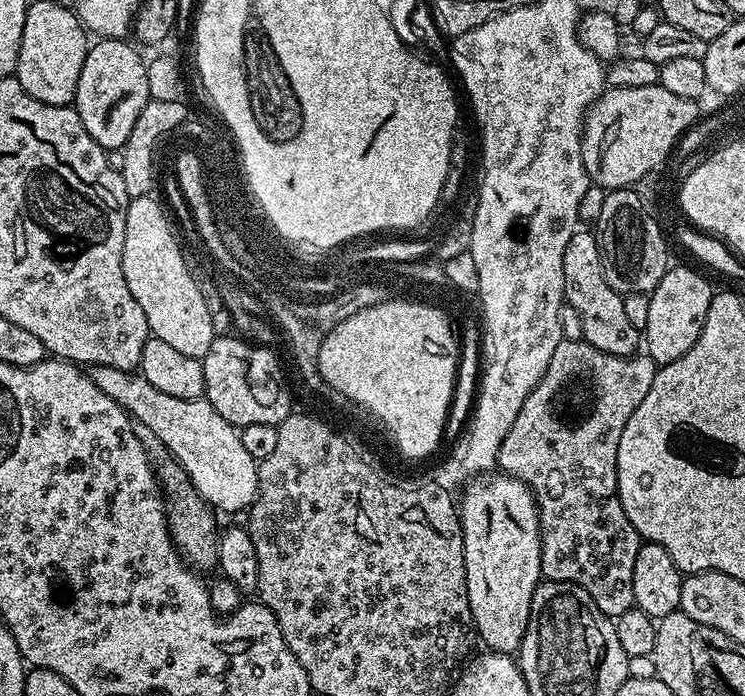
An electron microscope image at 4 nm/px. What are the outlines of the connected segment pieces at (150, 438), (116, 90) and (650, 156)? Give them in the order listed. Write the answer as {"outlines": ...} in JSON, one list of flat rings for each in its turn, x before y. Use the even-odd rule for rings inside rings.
{"outlines":[[[133,421,132,429,137,435,142,446,149,452,149,459,152,461,153,468,156,471,157,479,161,483,166,502,166,511,168,513,168,528,179,550,181,557,197,571,214,568,218,564,217,560,217,542,219,540,219,527,216,528,216,520,213,509,205,503,192,487,188,475,184,472,172,455,168,452,165,445,161,442,154,430,147,425]],[[124,38,97,39,88,49,86,62,82,62,82,74,78,74,75,110,82,118,82,126,86,126,86,134,105,150,123,149,130,130,134,130,134,122,138,122,138,114,142,114,150,99,145,57,140,57,128,42]],[[660,83,633,88,609,87,601,92,584,118,584,133,580,135,582,166,586,166,589,181,595,187,605,190,635,186,638,178,649,171,652,165,665,163,668,152,680,144,680,135,695,122,700,106,695,100,678,98,678,94,670,94,670,90,666,90]]]}

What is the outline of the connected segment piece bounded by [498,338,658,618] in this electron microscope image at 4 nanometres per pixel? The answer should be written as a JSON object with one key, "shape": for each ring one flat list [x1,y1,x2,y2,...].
{"shape":[[565,338,561,340,560,345,554,350,554,358,550,358,550,366,546,366,546,374,542,374,542,378,538,382,538,386,533,392,528,395,526,402,522,402,522,410,518,410,518,418,514,418,514,426,510,426,510,434,506,434,506,438,500,447,500,459,498,468,501,473,513,476,515,480,521,482,532,491,532,497,536,500,536,509,540,515,540,549,542,550,542,566,540,567,540,575,546,580,557,580,558,582,570,582,574,586,578,586,582,590,586,590,586,594,590,594,590,598,594,598,594,602,598,606,598,610,602,610,602,614,613,618,626,614,626,610,634,607,634,558,638,558,638,550,642,543,642,537,638,534,638,530,634,530,634,526,630,522,630,518,626,518,626,510,622,510,622,502,618,494,618,442,622,438,622,430,626,430,626,422,630,422,630,414,634,414,634,410,638,410,638,406,642,402,642,398,646,398,646,393,650,391,650,382,654,382,654,374,657,370,657,365,652,361,647,354,633,354,631,356,615,356,614,354,606,354,602,350,598,350,594,346,590,346,583,338]]}

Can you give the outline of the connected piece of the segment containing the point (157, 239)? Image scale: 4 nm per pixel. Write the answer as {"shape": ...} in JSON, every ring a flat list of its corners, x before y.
{"shape":[[152,194,131,197,126,210,126,238,122,242,122,274,126,274,126,286,130,286,130,294,142,306,148,331,155,339,203,361,218,329,212,325,212,311,206,306,197,277,188,269,184,255,185,249,163,203]]}

